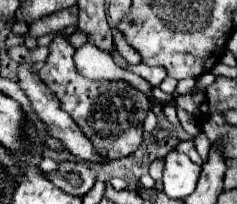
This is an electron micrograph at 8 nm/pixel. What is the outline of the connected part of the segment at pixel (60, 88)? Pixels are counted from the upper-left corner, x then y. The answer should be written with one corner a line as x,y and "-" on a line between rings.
54,35
50,43
50,55
44,67
38,71
40,79
60,97
64,111
72,115
72,119
80,125
84,135
94,141
96,149
110,159
128,157
142,143
142,123
150,111
150,101
136,91
126,81
90,81
84,79
76,65
74,53
76,47
68,41
70,35

